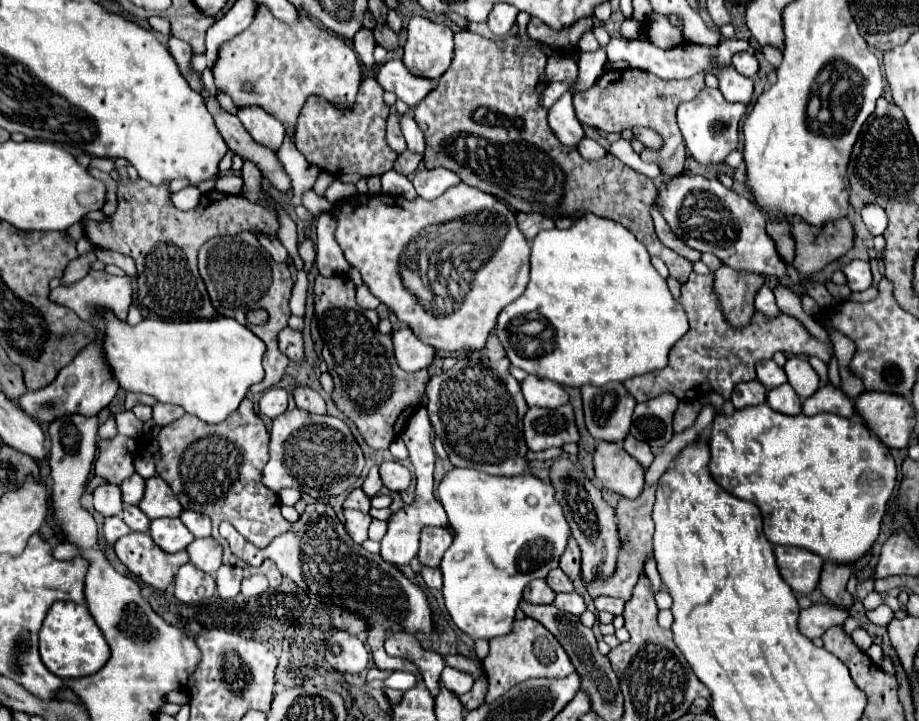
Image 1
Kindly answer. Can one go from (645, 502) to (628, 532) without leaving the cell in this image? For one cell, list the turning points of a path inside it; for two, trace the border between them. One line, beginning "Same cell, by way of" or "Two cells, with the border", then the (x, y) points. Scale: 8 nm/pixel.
Same cell, by way of (638, 520)

